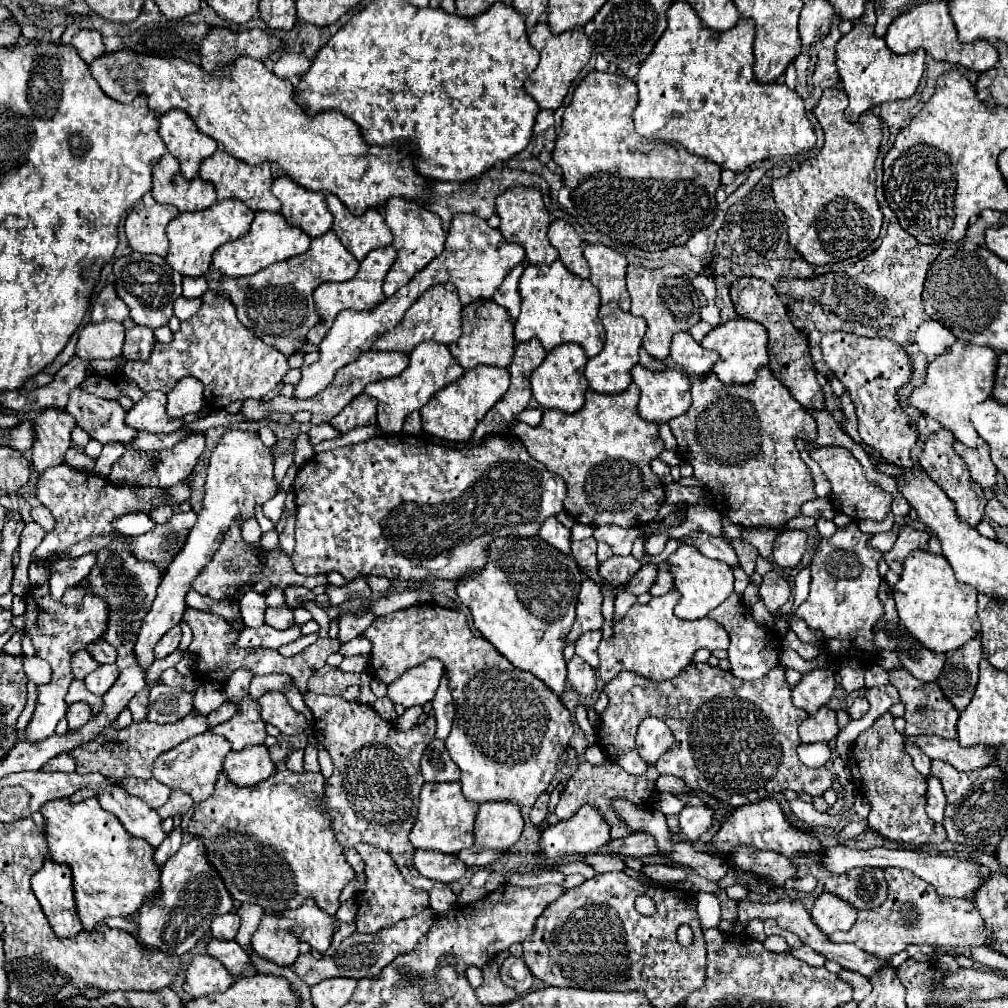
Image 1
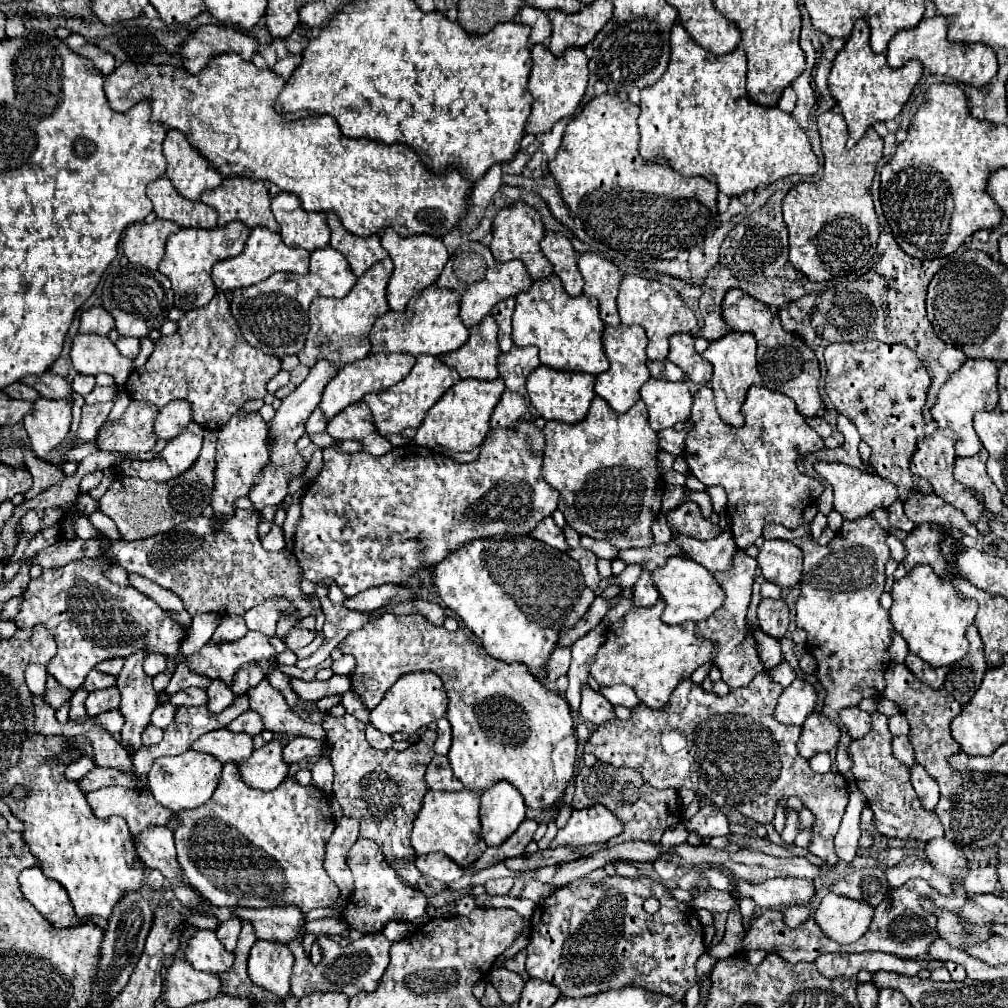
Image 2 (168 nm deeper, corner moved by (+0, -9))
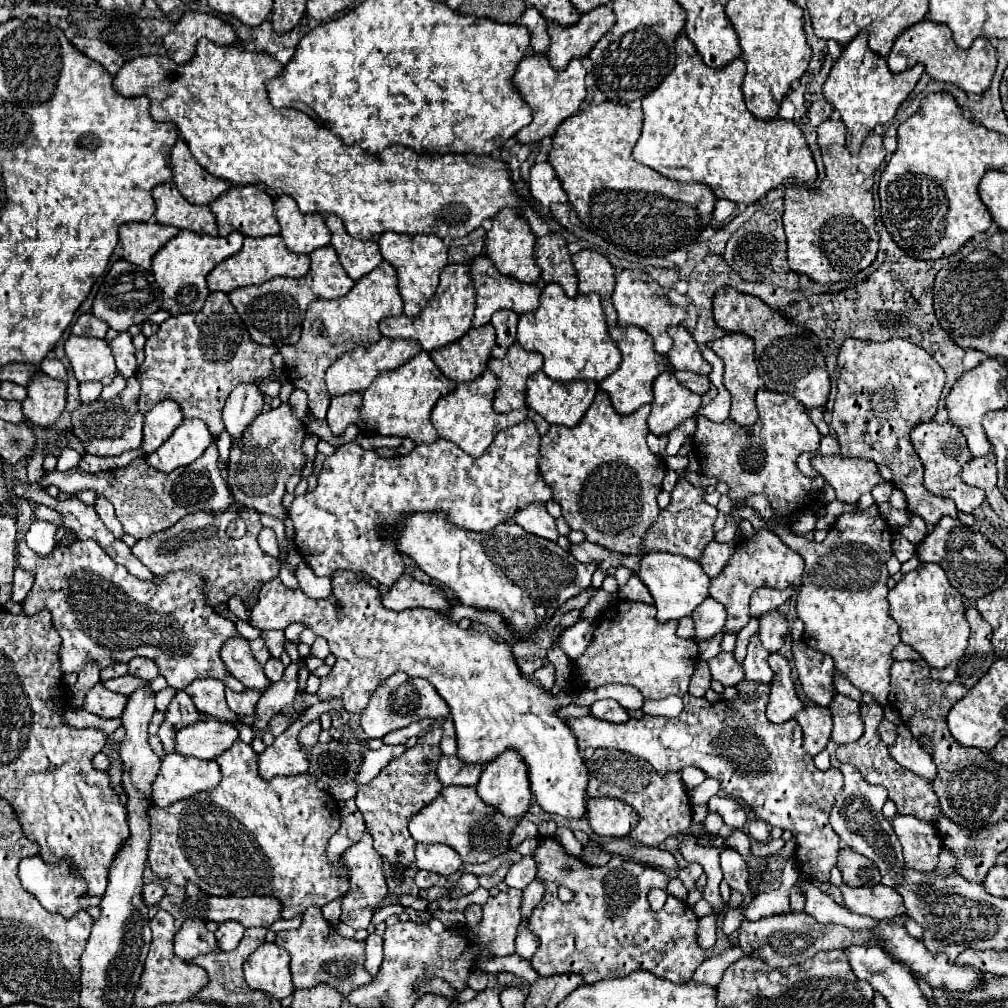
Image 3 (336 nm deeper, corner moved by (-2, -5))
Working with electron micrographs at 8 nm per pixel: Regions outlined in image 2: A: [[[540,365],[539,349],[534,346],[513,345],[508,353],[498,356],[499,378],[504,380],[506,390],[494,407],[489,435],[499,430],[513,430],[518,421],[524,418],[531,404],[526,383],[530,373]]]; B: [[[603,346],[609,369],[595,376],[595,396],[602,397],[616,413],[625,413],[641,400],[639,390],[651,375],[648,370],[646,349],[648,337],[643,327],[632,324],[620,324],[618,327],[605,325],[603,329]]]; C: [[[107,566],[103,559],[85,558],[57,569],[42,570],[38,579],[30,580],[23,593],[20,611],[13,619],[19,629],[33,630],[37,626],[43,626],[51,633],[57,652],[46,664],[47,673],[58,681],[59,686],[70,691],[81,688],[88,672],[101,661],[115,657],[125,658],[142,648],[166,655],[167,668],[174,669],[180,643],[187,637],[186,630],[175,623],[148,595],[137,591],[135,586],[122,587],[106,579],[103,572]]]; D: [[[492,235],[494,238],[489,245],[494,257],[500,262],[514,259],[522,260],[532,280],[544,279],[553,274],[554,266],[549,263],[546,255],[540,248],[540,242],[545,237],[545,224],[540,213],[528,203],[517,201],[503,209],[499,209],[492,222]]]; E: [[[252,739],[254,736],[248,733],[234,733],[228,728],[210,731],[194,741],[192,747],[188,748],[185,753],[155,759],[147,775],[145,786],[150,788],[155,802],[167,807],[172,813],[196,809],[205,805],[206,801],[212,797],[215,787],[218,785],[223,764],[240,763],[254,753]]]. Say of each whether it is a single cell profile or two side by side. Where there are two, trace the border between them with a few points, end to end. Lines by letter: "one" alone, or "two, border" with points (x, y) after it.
A: one
B: one
C: one
D: one
E: two, border (190, 748), (208, 752), (222, 764)

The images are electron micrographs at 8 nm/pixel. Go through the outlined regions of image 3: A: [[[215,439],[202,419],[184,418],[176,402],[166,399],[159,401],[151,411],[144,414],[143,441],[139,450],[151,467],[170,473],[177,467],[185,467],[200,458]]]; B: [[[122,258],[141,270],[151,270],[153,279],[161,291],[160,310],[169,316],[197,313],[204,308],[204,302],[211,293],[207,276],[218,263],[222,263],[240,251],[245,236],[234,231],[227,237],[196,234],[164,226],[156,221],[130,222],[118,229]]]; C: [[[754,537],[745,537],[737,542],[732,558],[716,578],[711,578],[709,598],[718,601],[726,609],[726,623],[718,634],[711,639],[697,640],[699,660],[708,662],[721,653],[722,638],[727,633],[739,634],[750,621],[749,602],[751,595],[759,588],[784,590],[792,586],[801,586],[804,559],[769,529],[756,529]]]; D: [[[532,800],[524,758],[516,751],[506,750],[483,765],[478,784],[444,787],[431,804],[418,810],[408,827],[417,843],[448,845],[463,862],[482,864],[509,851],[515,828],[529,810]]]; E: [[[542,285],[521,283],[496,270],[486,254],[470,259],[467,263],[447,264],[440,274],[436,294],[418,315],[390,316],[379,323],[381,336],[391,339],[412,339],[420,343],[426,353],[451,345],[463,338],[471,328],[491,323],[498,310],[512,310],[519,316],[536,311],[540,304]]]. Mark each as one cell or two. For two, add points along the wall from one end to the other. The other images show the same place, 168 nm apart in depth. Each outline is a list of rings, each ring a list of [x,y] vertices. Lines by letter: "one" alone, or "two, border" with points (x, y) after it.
A: two, border (184, 418), (166, 440), (145, 456)
B: two, border (179, 230), (153, 255), (150, 264), (151, 269)
C: one
D: two, border (475, 786), (477, 794), (486, 802), (495, 806), (504, 815), (520, 818)
E: two, border (465, 263), (468, 265), (468, 274), (475, 289), (475, 307), (471, 319), (472, 327)

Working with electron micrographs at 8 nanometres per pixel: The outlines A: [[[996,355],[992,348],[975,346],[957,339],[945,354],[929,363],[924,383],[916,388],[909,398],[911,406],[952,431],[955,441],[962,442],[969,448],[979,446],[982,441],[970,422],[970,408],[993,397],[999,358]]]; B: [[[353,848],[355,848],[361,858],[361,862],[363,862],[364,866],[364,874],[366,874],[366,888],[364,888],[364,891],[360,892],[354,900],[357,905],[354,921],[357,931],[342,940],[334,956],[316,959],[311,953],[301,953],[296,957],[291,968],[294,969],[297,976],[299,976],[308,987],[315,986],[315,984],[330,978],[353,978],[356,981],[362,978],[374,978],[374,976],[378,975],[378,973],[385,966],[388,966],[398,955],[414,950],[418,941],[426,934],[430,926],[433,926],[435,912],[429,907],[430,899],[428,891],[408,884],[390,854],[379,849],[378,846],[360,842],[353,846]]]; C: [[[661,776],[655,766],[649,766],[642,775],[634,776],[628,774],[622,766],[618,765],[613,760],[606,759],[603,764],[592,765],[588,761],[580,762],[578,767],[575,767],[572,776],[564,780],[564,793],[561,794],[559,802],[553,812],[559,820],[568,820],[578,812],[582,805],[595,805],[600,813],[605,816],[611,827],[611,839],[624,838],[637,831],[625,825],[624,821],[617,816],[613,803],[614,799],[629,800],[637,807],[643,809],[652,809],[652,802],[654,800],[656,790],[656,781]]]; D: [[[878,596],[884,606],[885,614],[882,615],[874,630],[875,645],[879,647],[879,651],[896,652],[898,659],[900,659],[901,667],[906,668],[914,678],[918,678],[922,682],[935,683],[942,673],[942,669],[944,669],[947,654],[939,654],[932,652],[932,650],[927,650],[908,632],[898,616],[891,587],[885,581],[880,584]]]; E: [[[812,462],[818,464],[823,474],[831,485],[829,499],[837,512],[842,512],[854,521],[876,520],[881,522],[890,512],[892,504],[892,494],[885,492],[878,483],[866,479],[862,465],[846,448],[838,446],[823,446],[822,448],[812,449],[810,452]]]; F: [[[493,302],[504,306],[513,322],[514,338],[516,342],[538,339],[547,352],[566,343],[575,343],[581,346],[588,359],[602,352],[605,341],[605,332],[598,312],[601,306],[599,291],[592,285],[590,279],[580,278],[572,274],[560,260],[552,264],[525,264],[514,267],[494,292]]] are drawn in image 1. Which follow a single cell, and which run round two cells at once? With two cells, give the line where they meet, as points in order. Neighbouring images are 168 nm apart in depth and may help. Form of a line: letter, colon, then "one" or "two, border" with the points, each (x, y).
A: one
B: two, border (428, 908), (422, 909), (411, 917), (406, 917), (377, 932), (363, 933), (356, 931)
C: one
D: one
E: one
F: two, border (524, 264), (518, 281), (520, 309), (514, 323)

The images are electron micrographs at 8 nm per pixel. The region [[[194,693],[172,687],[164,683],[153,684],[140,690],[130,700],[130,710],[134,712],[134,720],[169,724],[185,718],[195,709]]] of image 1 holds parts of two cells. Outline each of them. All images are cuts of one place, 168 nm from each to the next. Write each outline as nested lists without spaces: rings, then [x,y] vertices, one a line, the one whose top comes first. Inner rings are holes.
[[[164,683],[149,687],[149,711],[147,721],[157,724],[169,724],[185,718],[195,709],[194,693],[172,687]]]
[[[149,687],[140,690],[140,692],[130,700],[130,710],[134,712],[134,720],[138,720],[138,723],[147,721],[147,711],[149,711]]]

